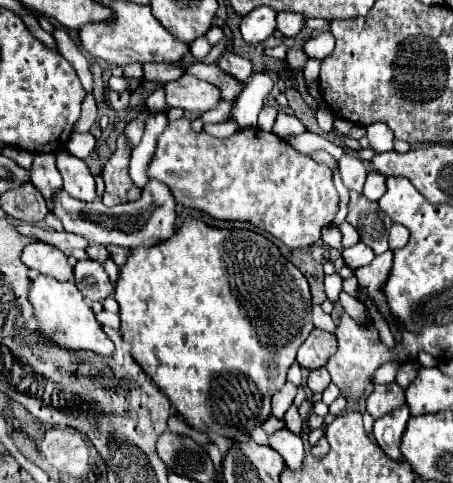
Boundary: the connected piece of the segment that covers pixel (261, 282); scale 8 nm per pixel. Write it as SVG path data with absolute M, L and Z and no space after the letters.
M186 220L176 228L176 234L154 248L136 248L130 252L126 264L120 268L120 280L116 284L116 302L120 304L120 320L122 320L122 338L130 344L130 354L144 370L144 374L170 398L170 404L176 408L178 416L194 430L204 434L218 434L230 440L246 440L250 430L262 424L270 412L270 398L286 384L286 372L290 364L296 360L296 350L312 332L312 302L310 288L304 274L288 262L280 250L262 234L250 230L218 230L206 226L202 220Z

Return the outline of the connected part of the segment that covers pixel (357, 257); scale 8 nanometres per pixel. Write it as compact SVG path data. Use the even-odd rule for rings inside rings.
M358 242L356 246L344 248L342 256L344 256L344 260L346 260L346 266L348 266L348 268L360 268L360 266L370 264L370 262L374 260L374 256L376 256L376 254L374 254L368 246L364 246L364 242Z

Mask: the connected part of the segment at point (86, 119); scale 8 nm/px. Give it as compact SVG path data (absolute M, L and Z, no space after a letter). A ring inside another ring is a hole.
M88 94L86 100L82 102L82 114L74 126L74 132L88 132L94 120L96 120L96 102L94 102L94 96Z

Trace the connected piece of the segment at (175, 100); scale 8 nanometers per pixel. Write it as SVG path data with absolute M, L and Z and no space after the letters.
M184 74L178 80L166 82L164 92L166 92L166 104L170 108L178 106L182 110L196 114L208 112L220 102L220 90L216 90L216 86L204 80L198 80L192 74Z

